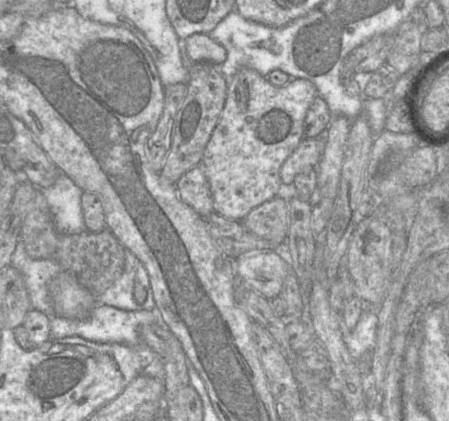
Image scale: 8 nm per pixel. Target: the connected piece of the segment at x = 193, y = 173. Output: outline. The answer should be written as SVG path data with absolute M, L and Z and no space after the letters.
M200 164L184 173L175 187L180 199L201 217L214 212L210 186Z

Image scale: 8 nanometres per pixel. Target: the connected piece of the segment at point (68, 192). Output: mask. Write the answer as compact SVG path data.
M60 173L51 186L41 190L58 233L72 235L87 231L81 207L83 190L68 176Z

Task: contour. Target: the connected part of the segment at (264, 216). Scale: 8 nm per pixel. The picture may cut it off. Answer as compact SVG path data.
M275 197L252 209L241 222L252 234L280 245L288 235L289 205Z

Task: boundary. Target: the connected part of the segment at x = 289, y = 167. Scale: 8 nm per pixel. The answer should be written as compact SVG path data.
M323 130L315 138L303 138L299 142L280 168L279 175L284 185L293 184L299 173L318 164L327 139L328 130Z

